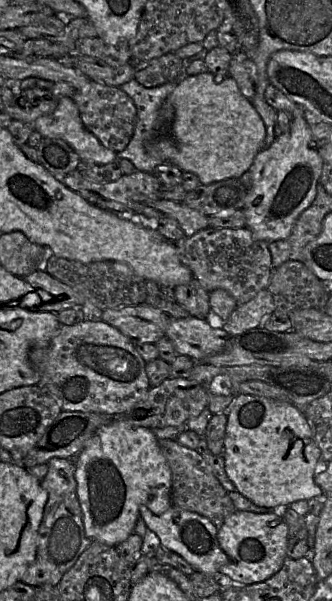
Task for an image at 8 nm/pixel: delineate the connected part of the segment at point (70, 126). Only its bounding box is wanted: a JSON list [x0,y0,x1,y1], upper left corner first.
[33,98,118,165]

